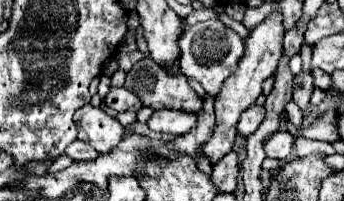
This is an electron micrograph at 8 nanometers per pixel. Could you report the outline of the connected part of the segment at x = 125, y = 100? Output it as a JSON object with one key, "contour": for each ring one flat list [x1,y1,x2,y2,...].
{"contour":[[115,86,109,90,109,94,105,96,103,102,107,108,111,108,115,112,125,112,125,110,139,112,143,106,141,100,133,92,129,92,127,88,115,88]]}

